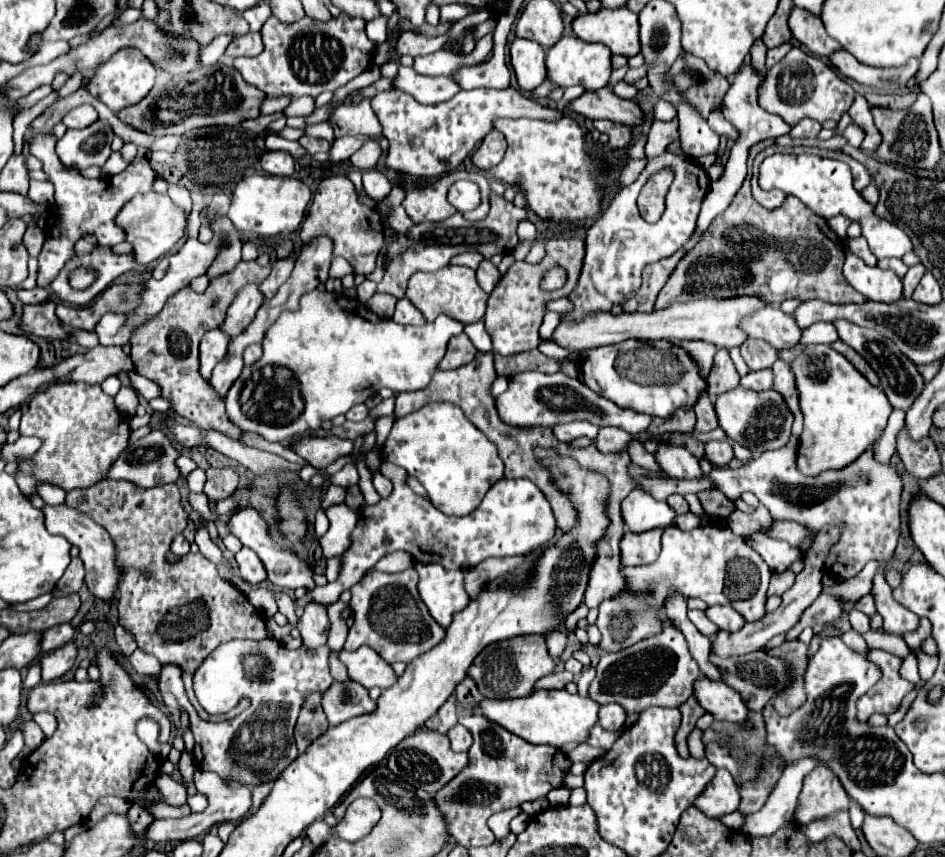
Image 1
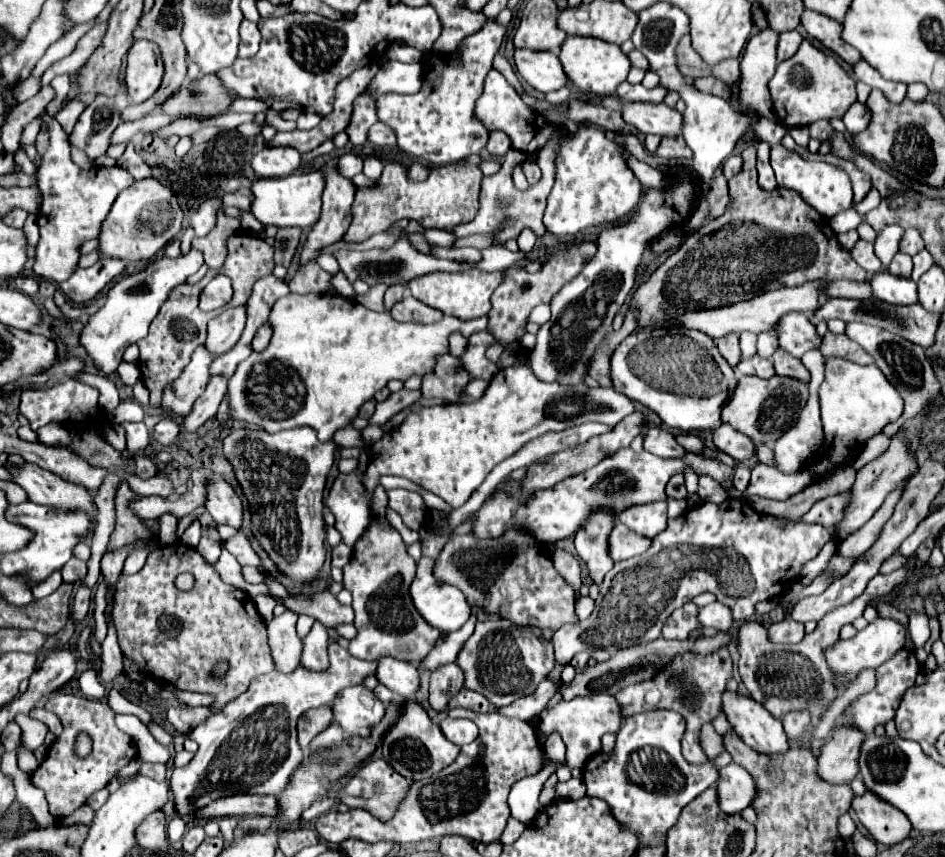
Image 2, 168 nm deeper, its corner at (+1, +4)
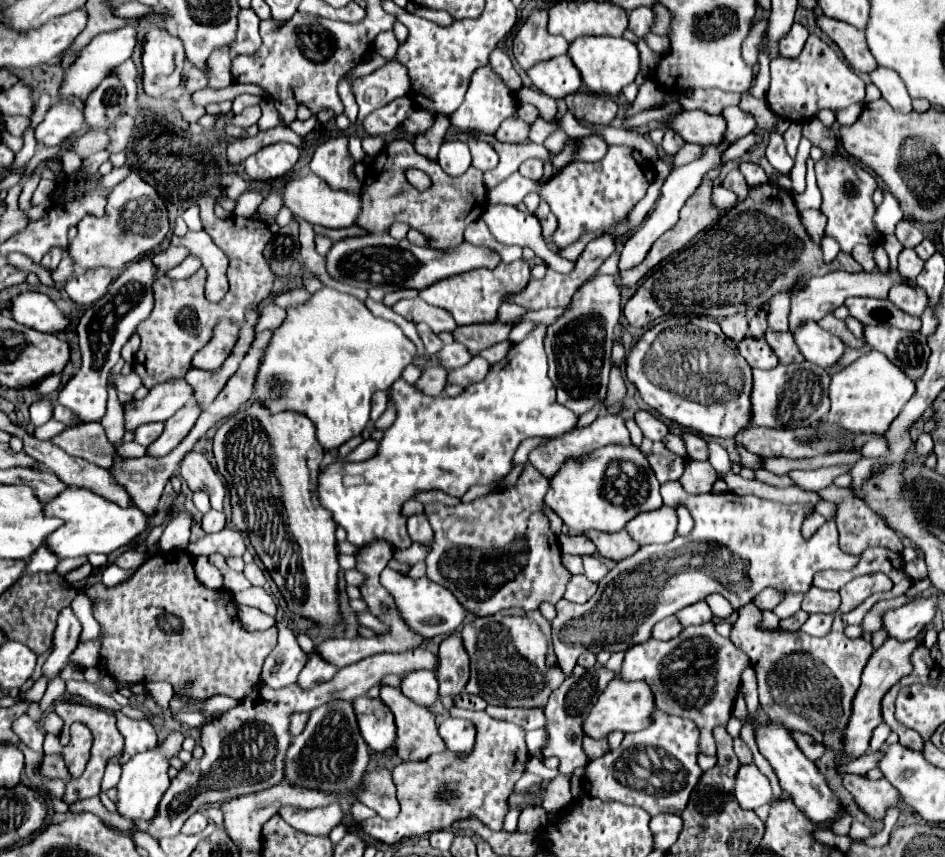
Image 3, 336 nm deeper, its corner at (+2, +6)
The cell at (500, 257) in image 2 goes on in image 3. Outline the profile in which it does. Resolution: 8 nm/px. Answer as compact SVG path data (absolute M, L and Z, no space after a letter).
M388 232L350 236L350 238L338 240L334 242L334 246L330 248L324 260L326 260L326 270L334 280L362 290L382 288L384 292L394 292L402 288L422 290L428 286L420 286L420 284L434 284L436 280L444 280L448 276L476 270L480 266L496 268L500 264L500 256L494 250L488 250L482 246L464 242L458 248L432 250L432 248L414 246L408 240L396 240Z

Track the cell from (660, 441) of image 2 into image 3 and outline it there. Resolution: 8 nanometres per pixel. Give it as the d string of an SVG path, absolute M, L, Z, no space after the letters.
M638 410L634 420L644 432L644 436L650 440L662 440L668 434L668 426L662 420L658 420L654 414L650 414L648 410Z

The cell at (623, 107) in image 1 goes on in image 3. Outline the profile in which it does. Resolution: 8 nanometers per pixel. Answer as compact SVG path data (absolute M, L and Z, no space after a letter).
M688 110L676 116L670 116L670 128L678 132L686 142L700 146L720 146L726 134L724 116L712 116L704 110Z

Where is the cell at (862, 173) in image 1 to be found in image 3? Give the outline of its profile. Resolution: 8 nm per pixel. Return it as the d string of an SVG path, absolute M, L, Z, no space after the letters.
M822 158L816 162L816 178L818 178L818 188L822 192L822 212L828 216L828 226L826 226L826 236L834 238L840 244L840 252L850 254L856 244L866 244L866 246L876 246L878 240L882 238L882 232L874 224L874 212L876 206L872 202L872 194L878 188L876 178L852 164L846 158L832 158L826 162Z

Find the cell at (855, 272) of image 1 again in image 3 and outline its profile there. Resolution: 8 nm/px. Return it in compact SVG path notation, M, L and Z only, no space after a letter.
M894 284L888 298L904 312L912 314L912 316L922 316L924 308L928 306L928 296L926 292L920 288L920 290L914 290L914 288L902 288L902 286L912 286L912 284Z

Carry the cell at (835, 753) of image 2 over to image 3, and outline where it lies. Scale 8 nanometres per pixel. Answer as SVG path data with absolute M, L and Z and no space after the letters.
M920 632L916 638L912 640L886 640L878 650L874 650L874 654L870 656L864 672L862 672L862 684L856 692L854 704L852 704L852 718L848 722L848 728L844 730L844 750L846 750L846 758L858 758L862 756L868 748L870 748L870 738L872 738L872 730L882 722L880 716L880 700L884 698L884 694L888 692L890 686L894 686L896 682L900 682L904 676L908 676L912 672L912 662L910 656L916 650L916 646L924 640L926 632Z

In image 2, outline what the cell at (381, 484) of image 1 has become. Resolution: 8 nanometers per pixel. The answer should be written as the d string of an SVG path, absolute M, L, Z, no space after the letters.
M385 490L385 492L389 508L395 510L409 528L419 530L425 522L425 504L421 496L409 490Z

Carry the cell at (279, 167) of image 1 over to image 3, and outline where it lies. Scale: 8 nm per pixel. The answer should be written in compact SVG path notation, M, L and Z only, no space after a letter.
M278 142L272 146L264 146L262 150L246 158L244 168L252 180L272 180L286 176L298 162L298 156L300 150L294 144Z

